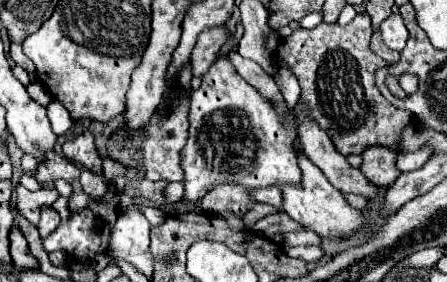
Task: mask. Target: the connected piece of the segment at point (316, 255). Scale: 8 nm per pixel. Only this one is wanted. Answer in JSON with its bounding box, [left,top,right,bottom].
[286,247,324,263]

